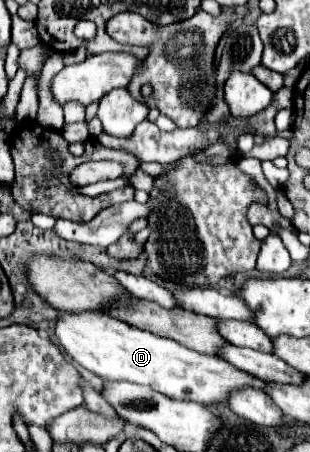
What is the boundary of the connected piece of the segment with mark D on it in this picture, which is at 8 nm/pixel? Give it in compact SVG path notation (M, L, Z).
M62 312L62 316L54 320L54 334L72 360L98 374L100 378L144 384L156 392L180 400L220 404L226 402L228 392L238 386L250 384L254 388L264 388L262 380L254 380L254 376L238 372L218 356L194 352L170 338L160 338L146 330L128 326L126 322L104 312Z

